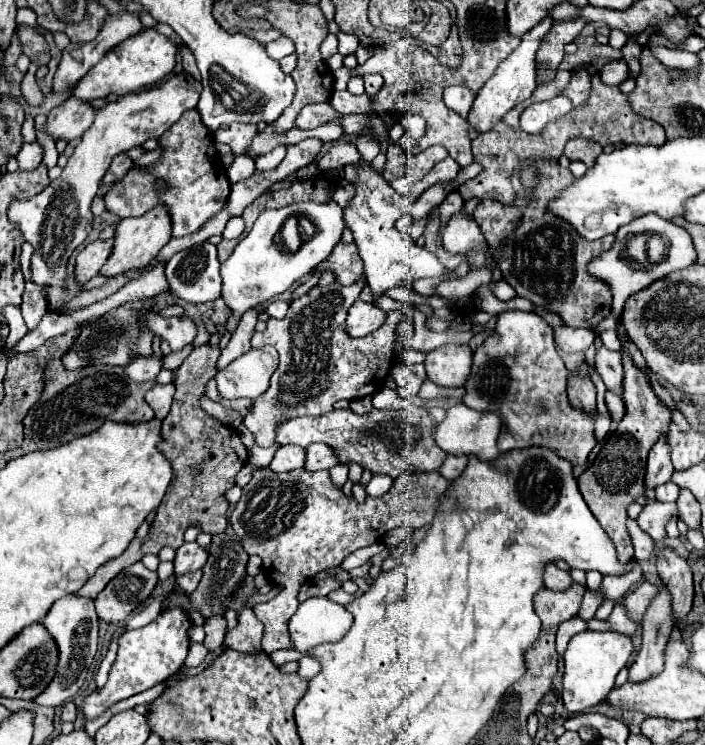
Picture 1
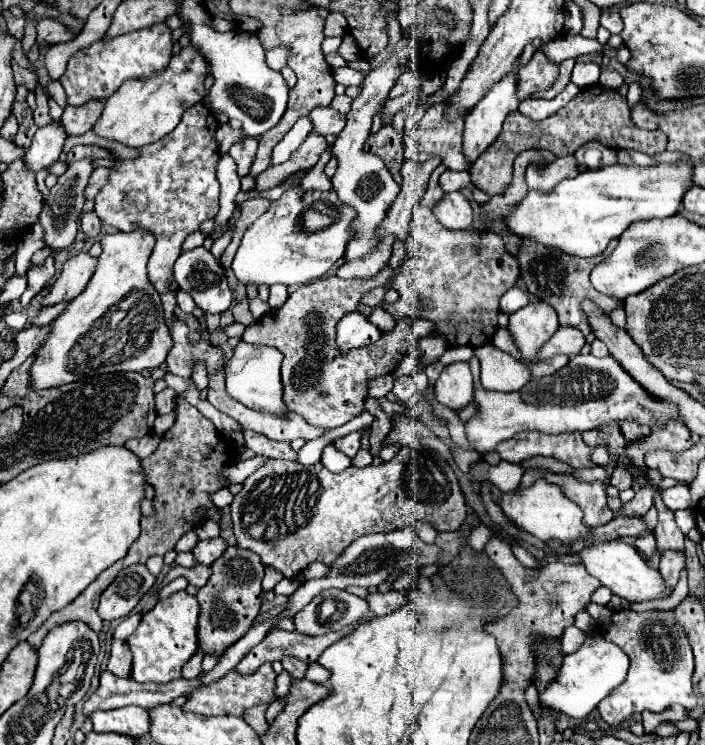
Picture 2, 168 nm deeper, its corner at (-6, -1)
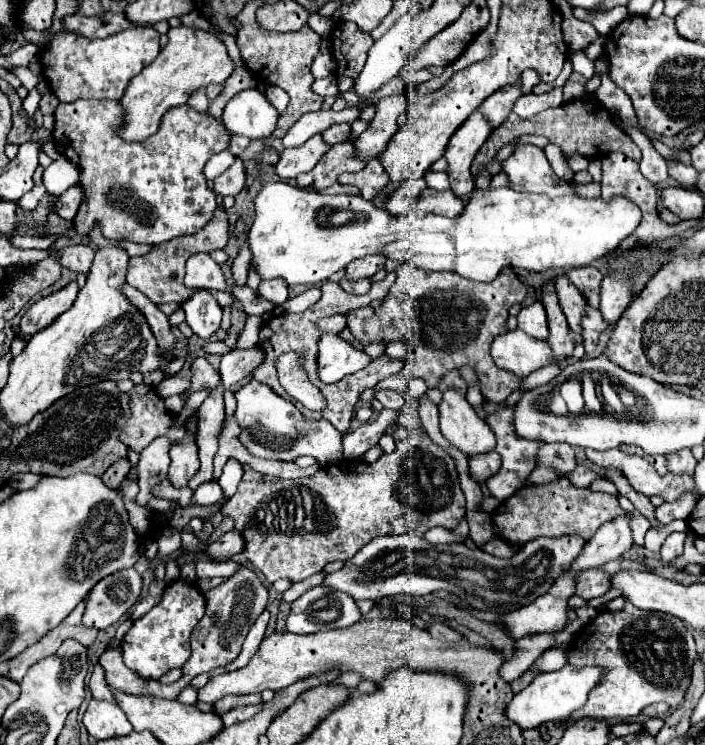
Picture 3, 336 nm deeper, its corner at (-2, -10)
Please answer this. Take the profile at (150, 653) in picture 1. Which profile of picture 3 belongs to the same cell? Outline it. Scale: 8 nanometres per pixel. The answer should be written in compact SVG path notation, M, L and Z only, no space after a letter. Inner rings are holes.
M168 583L164 589L162 601L152 607L144 617L134 621L130 631L124 635L120 647L124 655L124 663L138 673L142 679L158 681L174 667L182 667L190 657L190 633L196 623L204 617L204 597L190 583Z

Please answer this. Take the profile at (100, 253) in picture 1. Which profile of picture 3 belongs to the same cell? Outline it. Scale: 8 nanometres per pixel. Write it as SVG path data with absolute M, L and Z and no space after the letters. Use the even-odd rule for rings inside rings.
M70 281L66 287L62 287L62 289L54 291L52 295L42 297L40 301L36 301L24 313L22 323L20 323L20 333L32 337L34 333L48 327L62 311L72 307L76 295L78 295L78 281Z

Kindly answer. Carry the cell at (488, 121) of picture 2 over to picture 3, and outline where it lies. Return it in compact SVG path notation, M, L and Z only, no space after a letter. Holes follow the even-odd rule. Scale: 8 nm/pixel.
M474 111L452 135L444 155L448 159L448 177L450 177L450 189L454 195L462 197L474 191L470 165L492 131L494 129L490 121L480 111Z

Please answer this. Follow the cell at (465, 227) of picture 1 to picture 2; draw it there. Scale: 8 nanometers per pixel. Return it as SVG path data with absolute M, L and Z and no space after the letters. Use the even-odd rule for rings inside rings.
M450 192L432 208L436 220L448 230L468 230L472 226L472 208L462 192Z

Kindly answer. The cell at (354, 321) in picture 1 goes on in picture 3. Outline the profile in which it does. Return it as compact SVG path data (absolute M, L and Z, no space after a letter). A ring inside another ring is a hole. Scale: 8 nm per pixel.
M326 333L320 339L318 355L318 375L324 383L336 383L346 375L364 369L370 363L370 357L348 343L340 333Z

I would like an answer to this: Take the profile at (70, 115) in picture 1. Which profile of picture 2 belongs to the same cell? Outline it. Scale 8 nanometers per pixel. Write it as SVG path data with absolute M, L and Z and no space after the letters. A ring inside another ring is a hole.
M52 124L52 126L44 126L38 128L34 134L34 140L30 144L30 148L24 154L24 164L32 170L32 172L40 172L42 168L50 166L52 162L58 160L60 152L62 152L62 144L66 140L66 130L62 124Z

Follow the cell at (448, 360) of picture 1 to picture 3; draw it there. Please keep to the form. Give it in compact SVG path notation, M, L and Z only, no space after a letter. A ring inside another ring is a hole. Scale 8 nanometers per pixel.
M448 387L442 393L440 409L440 431L442 435L466 455L484 453L494 449L496 439L484 419L476 415L466 397L456 389Z

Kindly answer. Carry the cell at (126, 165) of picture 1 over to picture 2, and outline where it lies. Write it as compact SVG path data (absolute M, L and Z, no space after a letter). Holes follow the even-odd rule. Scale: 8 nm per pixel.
M96 168L92 172L92 178L88 180L88 190L84 192L84 198L92 200L98 194L98 190L106 184L106 180L108 180L108 168Z

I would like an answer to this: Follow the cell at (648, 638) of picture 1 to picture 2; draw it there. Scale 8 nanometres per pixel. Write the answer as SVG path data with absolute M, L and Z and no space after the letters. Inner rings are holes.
M666 550L662 554L662 560L660 560L660 574L664 578L664 582L668 586L676 586L678 582L678 576L680 576L680 570L684 568L686 564L686 556L680 554L680 550Z

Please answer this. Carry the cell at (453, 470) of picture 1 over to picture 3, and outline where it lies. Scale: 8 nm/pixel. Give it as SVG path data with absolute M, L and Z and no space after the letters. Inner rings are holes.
M506 407L506 409L500 409L498 413L494 415L488 415L486 417L486 423L490 425L490 429L494 431L496 435L496 451L500 453L502 457L502 467L496 475L492 475L486 485L490 489L490 493L498 499L498 501L506 501L510 499L510 495L514 495L520 487L526 485L530 473L534 471L536 467L536 447L540 447L540 443L532 443L532 441L522 441L522 439L516 439L516 435L512 435L512 407Z

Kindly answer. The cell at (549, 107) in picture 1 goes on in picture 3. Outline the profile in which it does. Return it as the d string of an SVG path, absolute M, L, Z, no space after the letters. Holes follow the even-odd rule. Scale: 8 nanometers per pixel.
M554 87L550 93L544 93L544 95L522 95L516 103L514 103L514 113L520 117L520 119L530 119L532 115L544 111L544 109L550 109L550 107L560 107L564 101L562 101L562 89L560 87Z

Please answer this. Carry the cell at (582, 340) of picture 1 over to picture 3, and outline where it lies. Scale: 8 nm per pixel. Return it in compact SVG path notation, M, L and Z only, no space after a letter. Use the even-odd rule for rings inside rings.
M508 331L494 339L492 359L500 369L512 371L520 377L530 375L532 371L544 365L560 365L564 359L556 359L552 347L546 341L532 339L524 331Z

